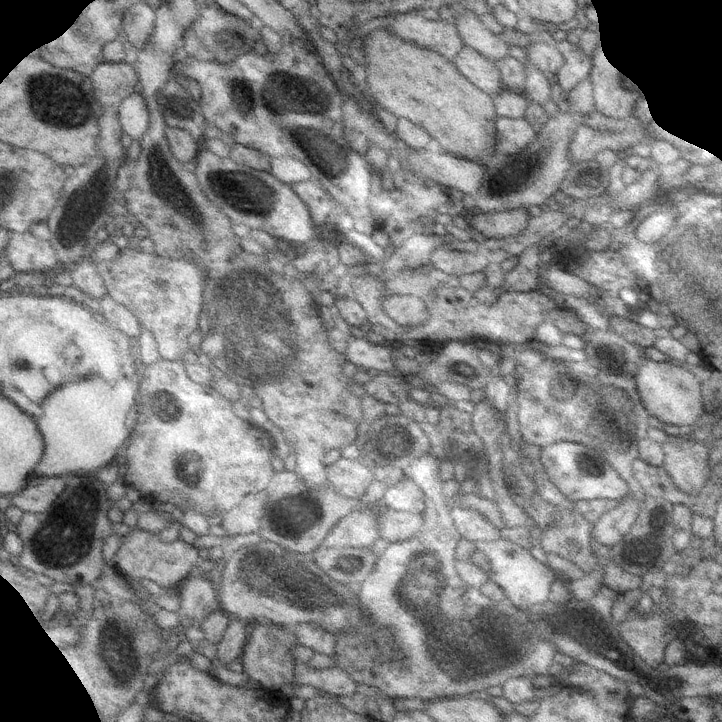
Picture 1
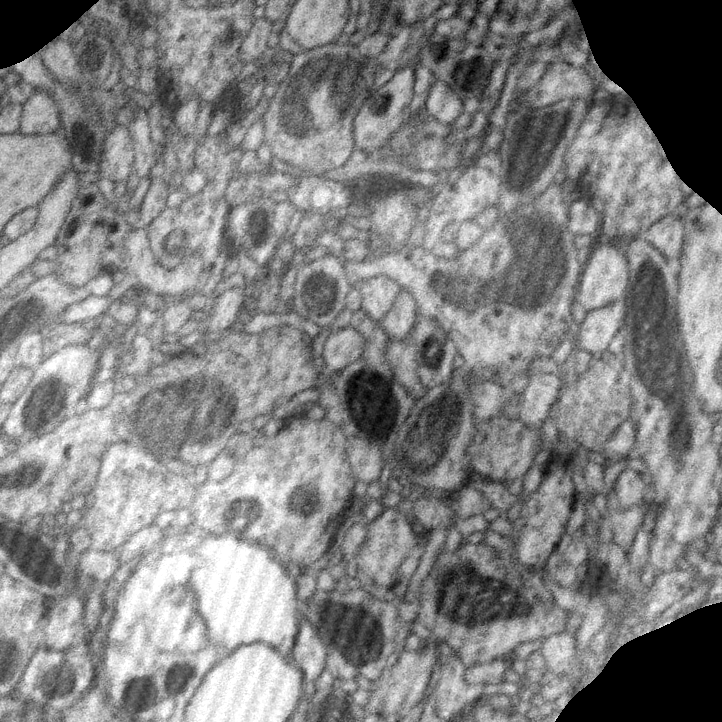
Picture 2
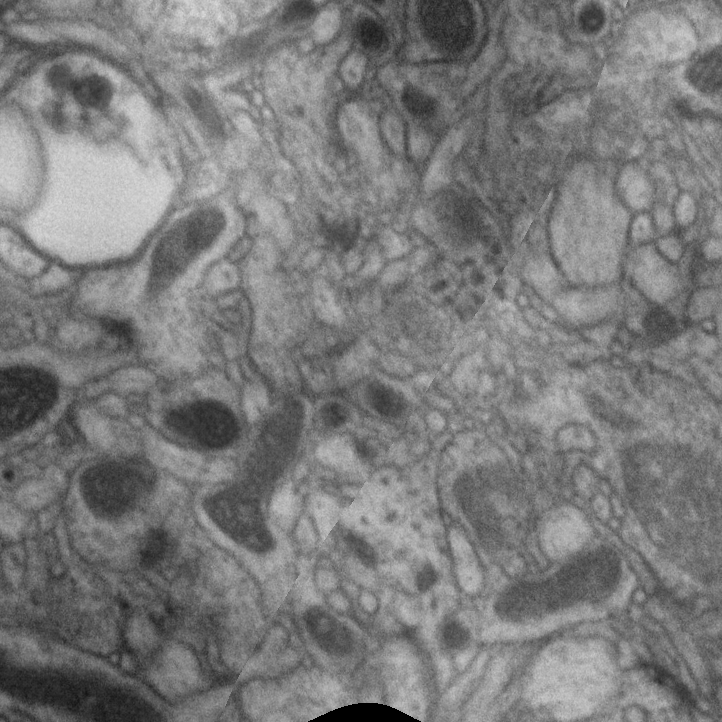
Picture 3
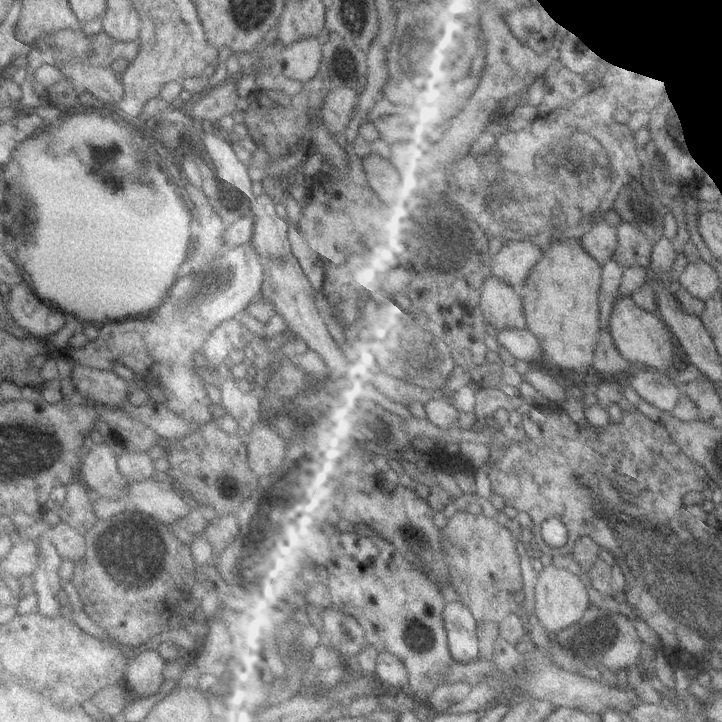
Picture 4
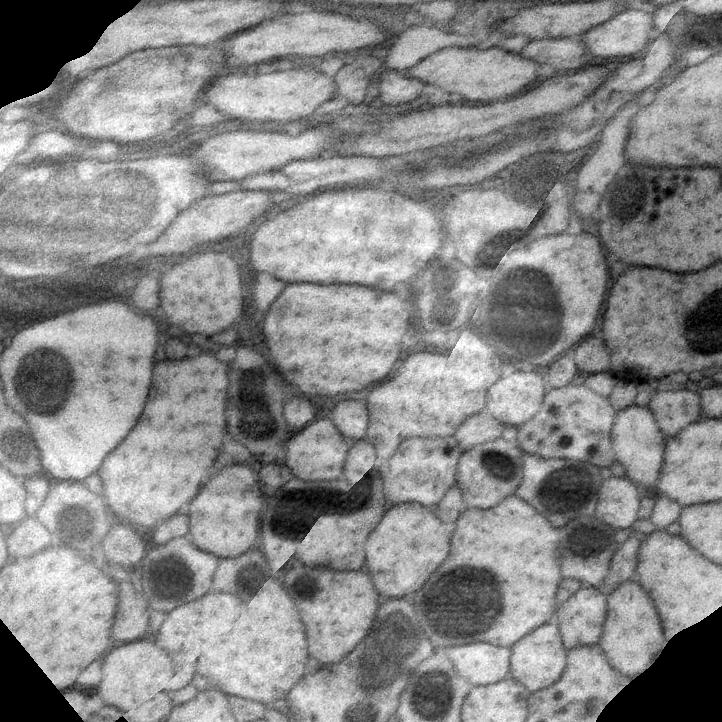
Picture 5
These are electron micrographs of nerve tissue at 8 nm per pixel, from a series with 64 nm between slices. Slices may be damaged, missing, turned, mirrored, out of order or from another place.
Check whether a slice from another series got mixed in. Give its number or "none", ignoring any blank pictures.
5

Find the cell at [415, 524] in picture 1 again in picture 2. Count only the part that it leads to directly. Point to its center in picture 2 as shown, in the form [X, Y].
[397, 322]

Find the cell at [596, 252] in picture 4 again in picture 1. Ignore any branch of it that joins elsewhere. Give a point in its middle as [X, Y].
[482, 73]

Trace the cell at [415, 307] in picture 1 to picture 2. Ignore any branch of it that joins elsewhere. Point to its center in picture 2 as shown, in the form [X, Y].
[186, 279]

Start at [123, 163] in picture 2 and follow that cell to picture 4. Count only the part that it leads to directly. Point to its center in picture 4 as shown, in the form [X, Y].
[500, 304]

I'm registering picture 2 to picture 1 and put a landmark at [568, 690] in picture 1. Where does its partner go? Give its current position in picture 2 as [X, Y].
[594, 165]

